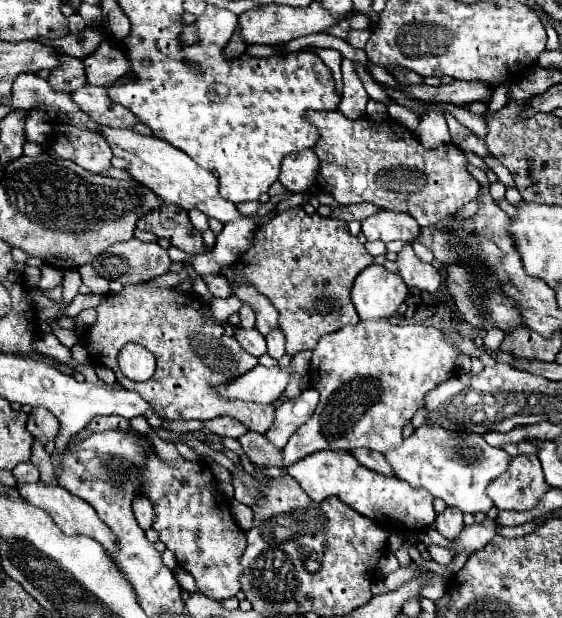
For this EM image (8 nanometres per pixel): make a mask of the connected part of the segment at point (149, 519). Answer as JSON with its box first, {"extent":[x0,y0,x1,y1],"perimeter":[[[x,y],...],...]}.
{"extent":[134,496,154,530],"perimeter":[[[140,496],[140,498],[136,498],[134,500],[134,516],[136,516],[136,520],[138,520],[138,524],[144,528],[144,530],[148,530],[148,528],[152,528],[152,524],[154,524],[154,506],[152,506],[152,502],[148,500],[148,498],[144,498],[144,496]]]}

